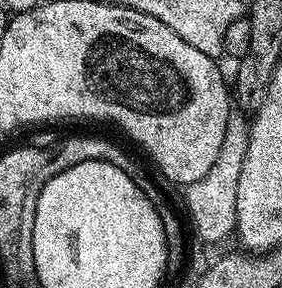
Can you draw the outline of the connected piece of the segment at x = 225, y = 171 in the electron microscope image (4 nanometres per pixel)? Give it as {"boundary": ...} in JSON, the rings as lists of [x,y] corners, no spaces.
{"boundary":[[[230,118],[227,133],[224,134],[223,145],[215,165],[207,171],[202,179],[186,186],[185,201],[189,215],[196,228],[196,233],[207,243],[223,240],[236,230],[235,197],[238,195],[239,174],[242,173],[243,161],[246,160],[247,145],[249,144],[248,122]]]}

